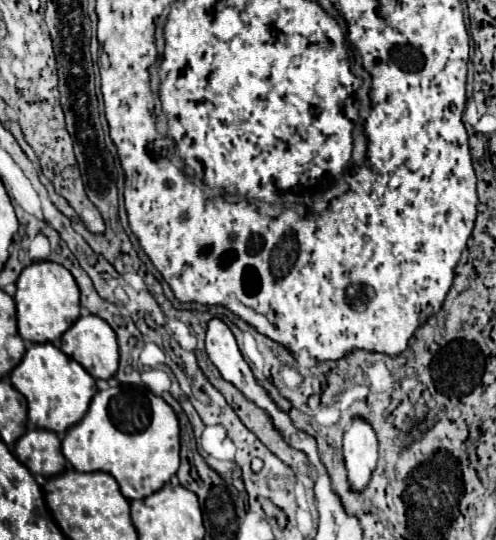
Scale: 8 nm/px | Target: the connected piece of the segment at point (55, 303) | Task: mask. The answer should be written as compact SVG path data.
M37 261L25 267L17 279L17 329L25 341L49 343L59 339L79 317L79 289L73 275L59 263Z

